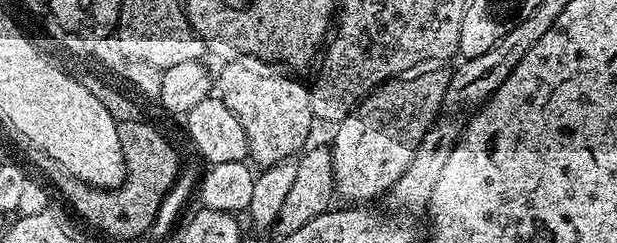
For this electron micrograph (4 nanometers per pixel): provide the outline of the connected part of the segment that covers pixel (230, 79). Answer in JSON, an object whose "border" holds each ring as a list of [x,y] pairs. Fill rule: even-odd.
{"border":[[[249,54],[236,57],[221,71],[216,71],[215,86],[223,104],[235,112],[235,120],[239,120],[243,132],[247,132],[252,165],[264,168],[296,159],[310,145],[309,133],[315,127],[310,87],[297,78],[277,74],[278,67],[264,59],[252,58]]]}

